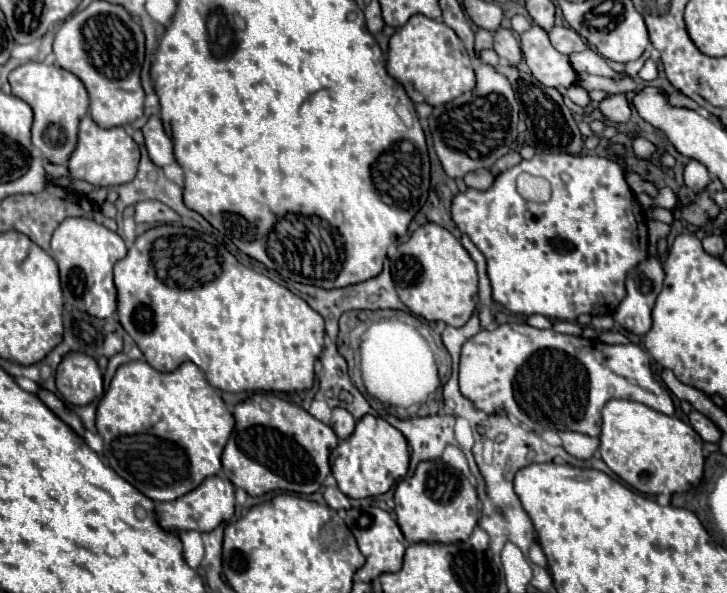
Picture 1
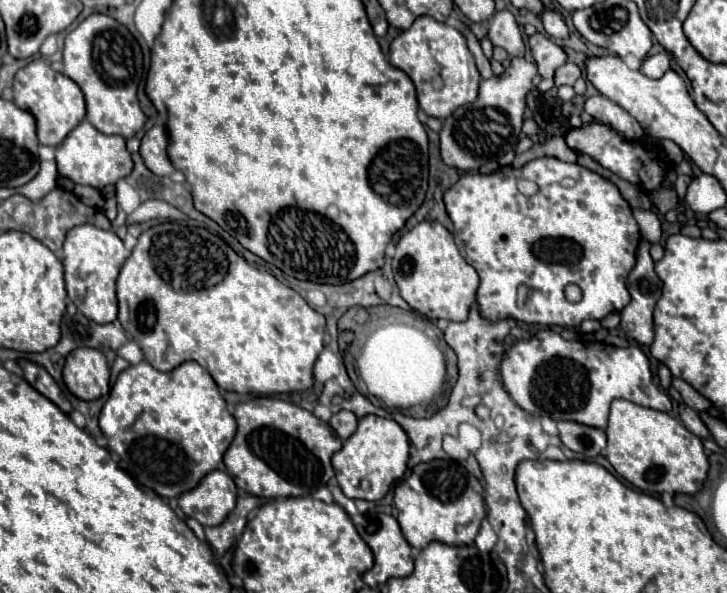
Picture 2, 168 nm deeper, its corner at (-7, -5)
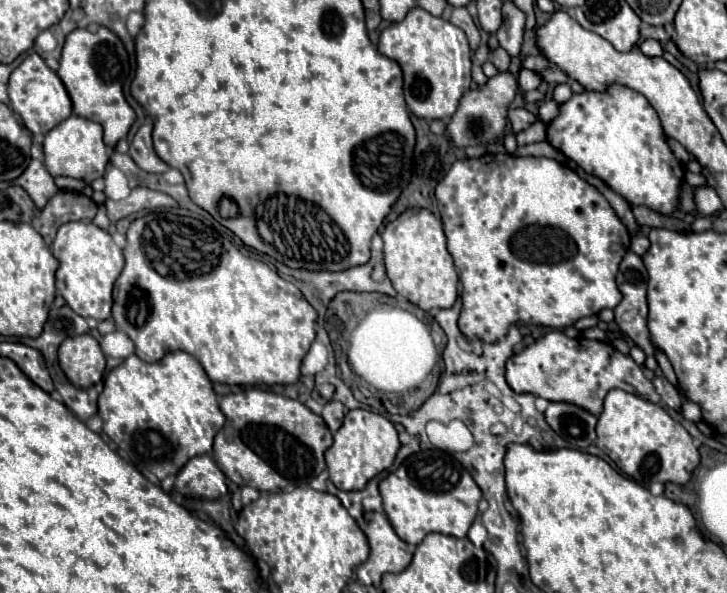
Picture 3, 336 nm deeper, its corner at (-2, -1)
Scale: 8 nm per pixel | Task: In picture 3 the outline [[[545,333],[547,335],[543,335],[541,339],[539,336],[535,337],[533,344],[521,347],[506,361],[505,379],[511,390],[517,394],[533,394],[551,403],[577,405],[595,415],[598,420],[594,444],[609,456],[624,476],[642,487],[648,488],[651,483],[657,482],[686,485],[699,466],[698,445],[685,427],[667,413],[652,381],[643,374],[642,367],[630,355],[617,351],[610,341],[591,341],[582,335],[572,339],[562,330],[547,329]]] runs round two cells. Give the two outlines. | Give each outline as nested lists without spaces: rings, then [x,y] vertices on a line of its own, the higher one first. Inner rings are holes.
[[[547,329],[547,335],[535,337],[535,342],[521,347],[506,361],[505,379],[514,393],[533,394],[548,402],[564,402],[577,405],[599,417],[604,408],[605,396],[611,389],[621,389],[639,395],[650,403],[662,404],[652,381],[643,374],[630,355],[617,351],[612,343],[591,341],[582,335],[576,339],[567,337],[562,330]]]
[[[611,389],[605,396],[604,408],[596,423],[597,439],[594,441],[605,455],[619,467],[624,476],[635,483],[648,488],[651,483],[676,483],[686,485],[692,478],[693,471],[699,466],[699,450],[694,439],[685,427],[675,421],[662,404],[650,403],[639,395],[627,393],[621,389]]]

